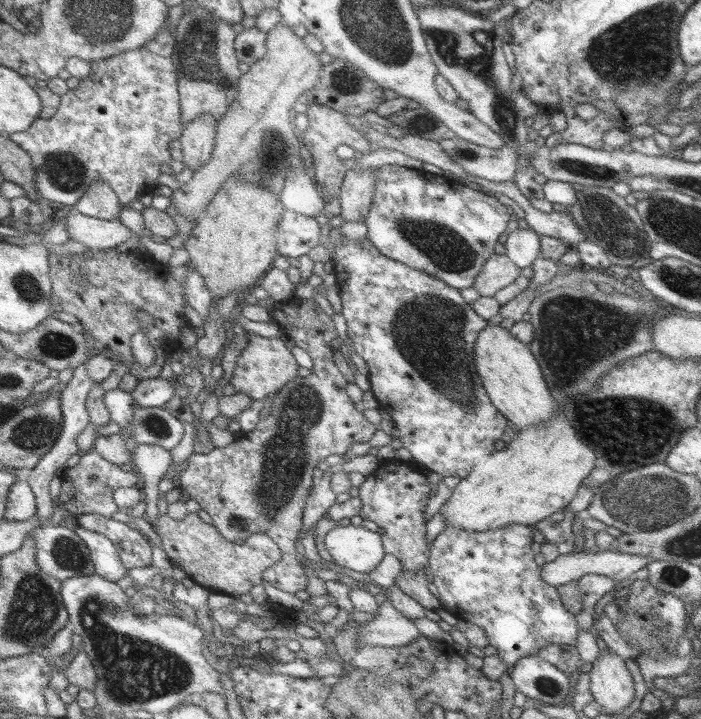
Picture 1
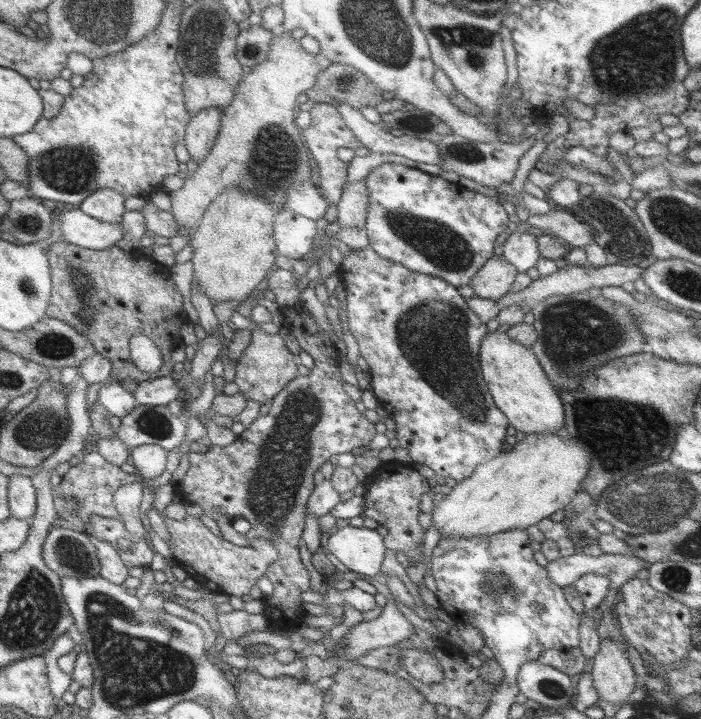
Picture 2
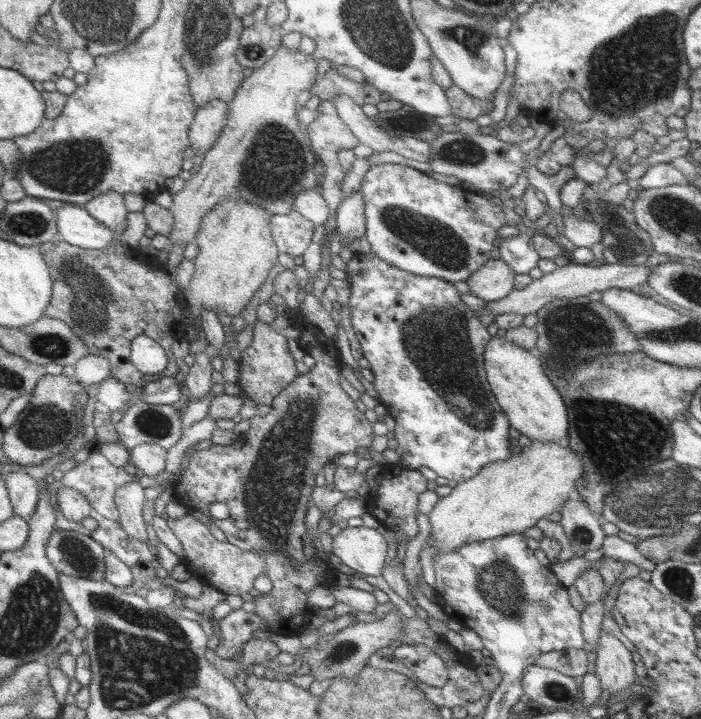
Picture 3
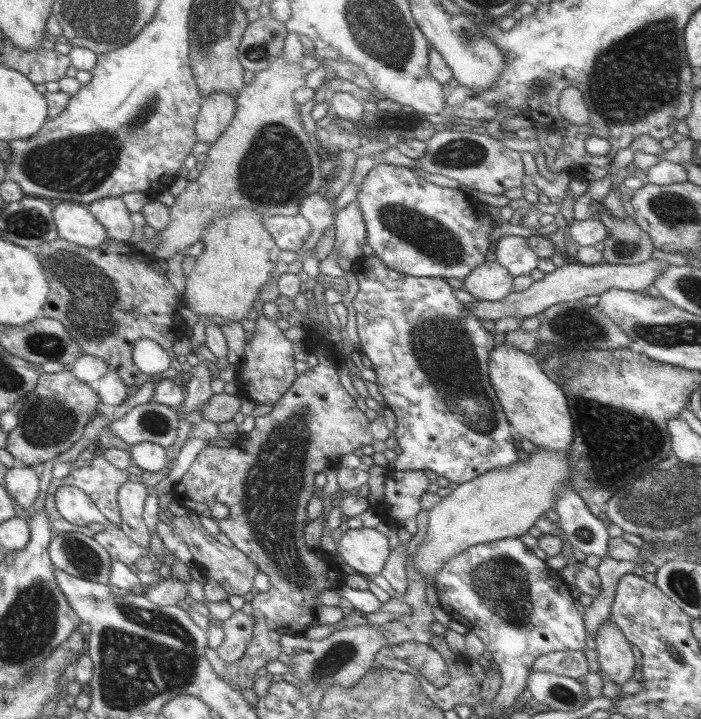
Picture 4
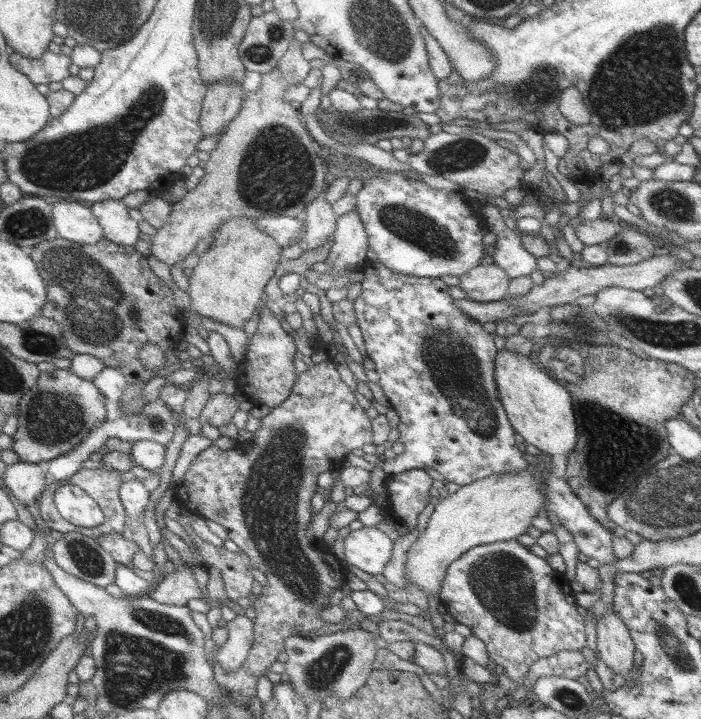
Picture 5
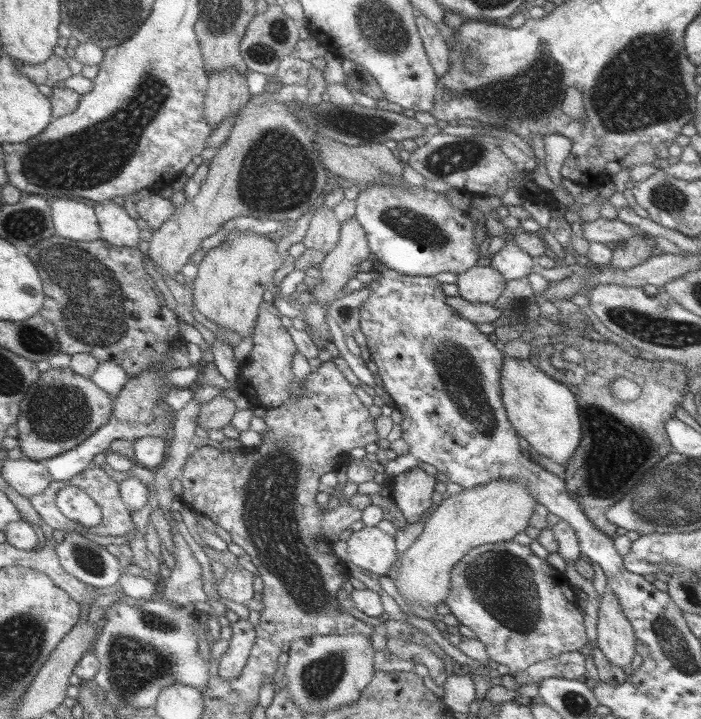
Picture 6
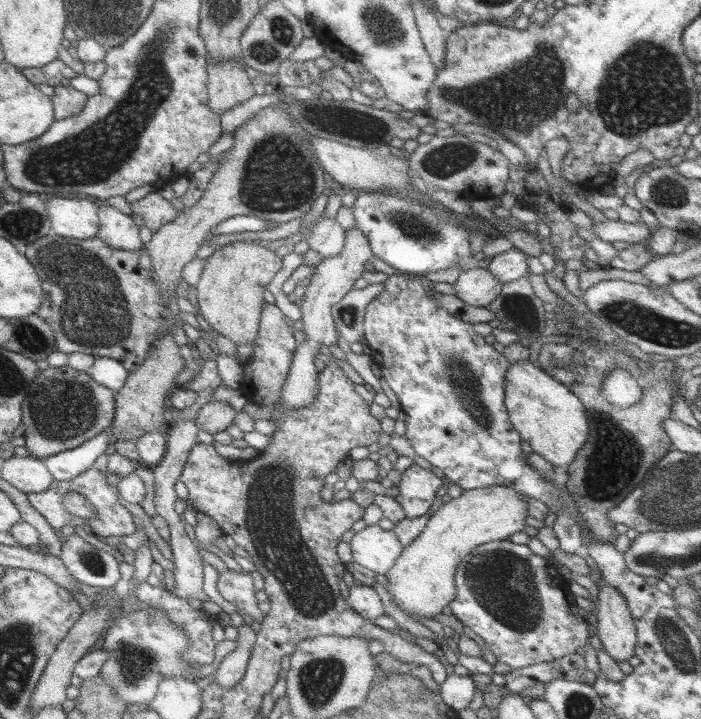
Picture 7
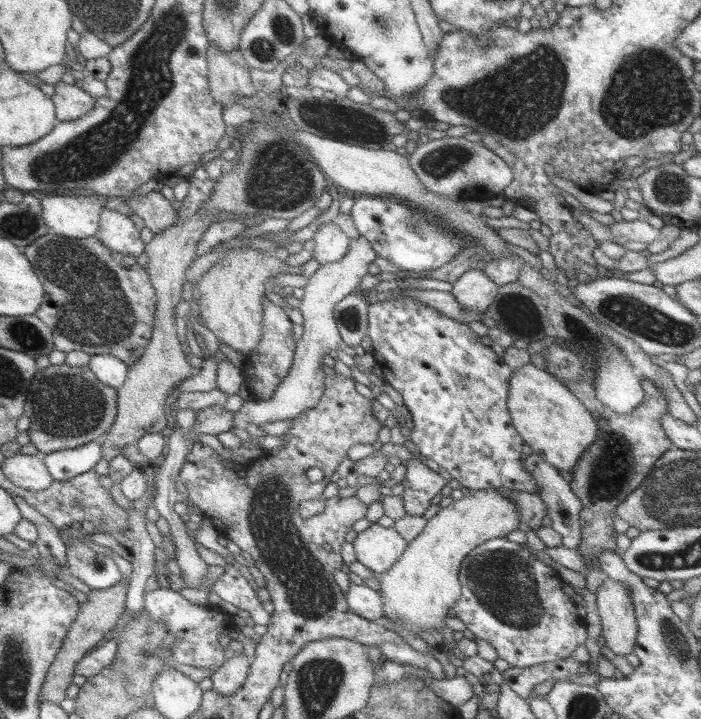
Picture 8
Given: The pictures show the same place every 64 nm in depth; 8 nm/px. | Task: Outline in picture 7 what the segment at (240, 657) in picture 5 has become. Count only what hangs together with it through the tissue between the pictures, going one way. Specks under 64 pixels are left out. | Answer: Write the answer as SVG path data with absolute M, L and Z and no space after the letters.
M245 623L239 625L236 629L235 648L221 659L213 674L215 675L213 681L223 689L233 687L243 677L249 660L250 648L256 635L251 627Z

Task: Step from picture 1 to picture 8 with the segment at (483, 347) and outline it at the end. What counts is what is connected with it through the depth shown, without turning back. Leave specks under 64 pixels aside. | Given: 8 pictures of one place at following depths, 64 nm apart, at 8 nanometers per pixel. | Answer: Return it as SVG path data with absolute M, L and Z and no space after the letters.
M532 363L511 371L506 406L512 428L521 441L557 471L570 471L597 433L597 424L581 401L552 373Z

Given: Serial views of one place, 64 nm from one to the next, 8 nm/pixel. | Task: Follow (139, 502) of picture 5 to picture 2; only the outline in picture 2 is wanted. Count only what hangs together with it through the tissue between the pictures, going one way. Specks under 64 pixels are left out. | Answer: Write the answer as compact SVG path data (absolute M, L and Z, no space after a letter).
M138 479L133 483L119 486L112 495L112 504L118 513L118 519L124 528L138 537L147 537L145 530L141 526L138 507L142 500L143 484Z

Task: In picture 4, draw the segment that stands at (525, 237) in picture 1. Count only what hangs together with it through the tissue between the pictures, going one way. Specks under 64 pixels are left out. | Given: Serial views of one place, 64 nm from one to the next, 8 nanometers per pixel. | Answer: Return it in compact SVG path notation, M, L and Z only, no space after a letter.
M503 236L495 246L495 261L509 274L514 276L529 275L540 259L528 248L525 238L521 236Z

